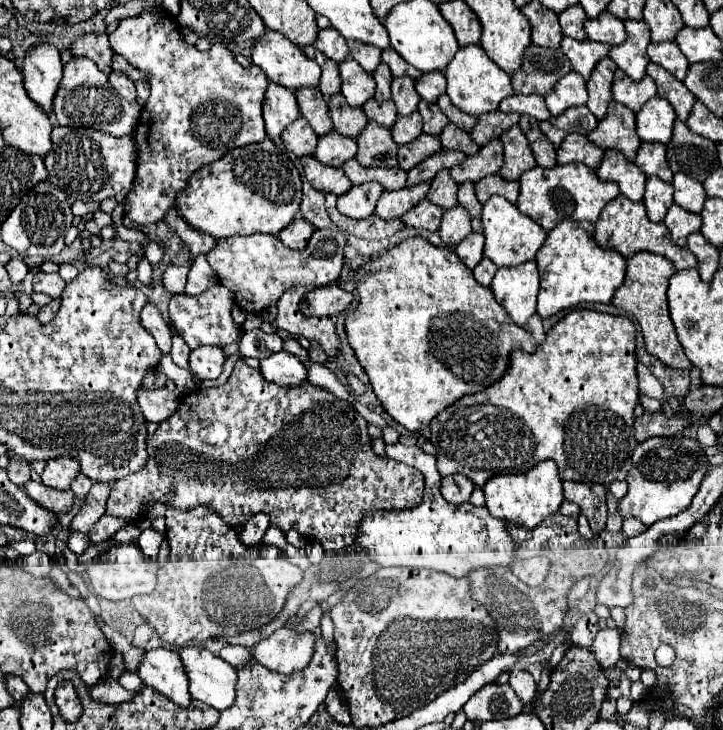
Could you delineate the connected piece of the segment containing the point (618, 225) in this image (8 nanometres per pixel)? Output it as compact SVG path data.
M619 194L611 204L607 204L599 216L599 220L595 222L595 242L601 248L611 248L617 250L623 258L631 258L637 252L653 252L659 256L665 256L667 260L671 260L675 264L677 270L685 270L685 268L695 268L697 266L697 258L693 252L689 252L687 248L675 246L671 240L671 234L667 230L667 226L663 226L663 222L655 224L651 220L647 220L645 214L645 206L641 202L631 202L629 198L625 198L623 194Z

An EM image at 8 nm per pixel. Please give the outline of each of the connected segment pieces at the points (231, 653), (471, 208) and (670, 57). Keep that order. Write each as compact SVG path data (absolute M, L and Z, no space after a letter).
M225 646L221 652L219 652L219 658L223 658L225 662L229 662L231 666L245 666L249 664L253 658L251 658L251 648L243 648L243 646Z
M463 182L459 186L459 204L471 214L471 228L473 232L481 232L481 204L475 196L475 190L473 190L473 182Z
M661 42L661 44L649 44L647 54L651 58L651 62L663 66L665 70L669 70L677 80L683 80L689 68L687 58L681 54L679 46L675 42Z

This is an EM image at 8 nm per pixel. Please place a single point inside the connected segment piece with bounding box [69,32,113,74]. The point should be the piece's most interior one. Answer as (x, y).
(96, 46)

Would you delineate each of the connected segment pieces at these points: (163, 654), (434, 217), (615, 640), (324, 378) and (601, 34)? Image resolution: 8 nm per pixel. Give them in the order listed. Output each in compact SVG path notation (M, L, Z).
M167 648L147 650L143 654L143 660L139 662L137 674L145 686L159 690L177 706L187 708L190 704L185 703L187 696L190 696L189 686L177 650L167 650Z
M423 200L415 208L411 208L407 214L403 214L401 220L405 222L405 226L437 232L439 224L441 224L441 214L443 214L443 210L439 206L433 206L429 200Z
M605 628L605 630L597 632L591 652L595 654L601 668L611 668L621 660L619 642L621 642L621 634L617 628Z
M303 360L303 366L305 366L307 372L309 372L309 382L311 382L311 384L317 384L317 386L321 386L321 388L327 388L327 390L333 392L337 398L343 398L343 400L347 400L347 402L353 402L353 400L355 400L353 394L337 380L337 376L335 376L327 366L317 364L317 362L313 362L313 360Z
M603 12L599 14L599 18L587 18L585 24L585 34L589 40L595 40L595 42L605 42L605 44L621 44L625 42L627 34L625 34L625 26L619 18L615 18L611 12Z

